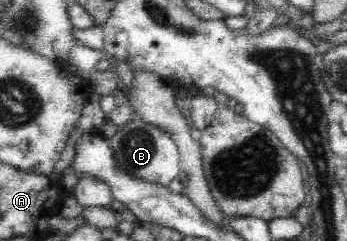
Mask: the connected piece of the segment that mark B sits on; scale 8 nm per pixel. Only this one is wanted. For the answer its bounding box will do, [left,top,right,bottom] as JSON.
[109,114,181,188]

